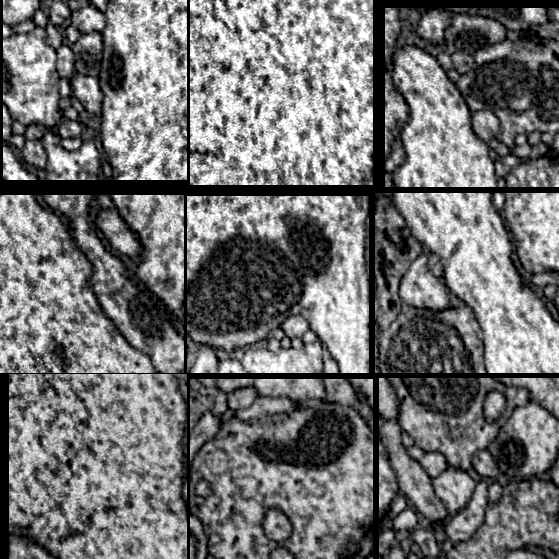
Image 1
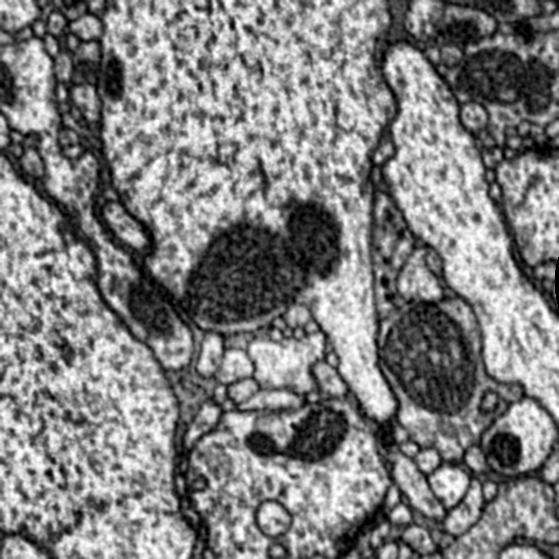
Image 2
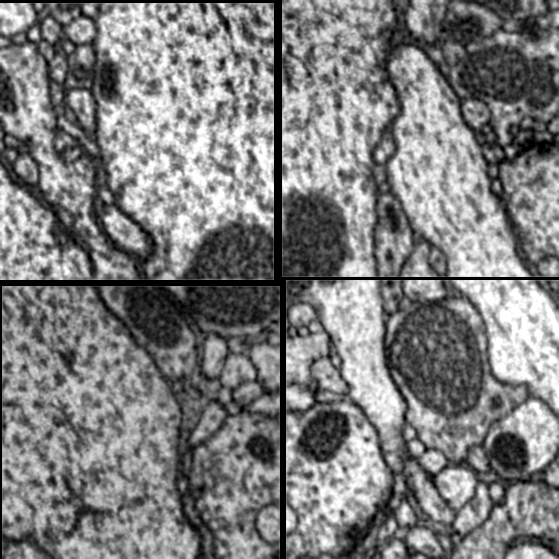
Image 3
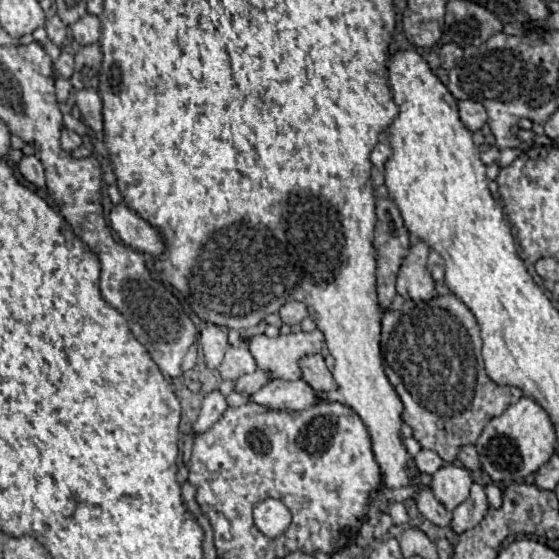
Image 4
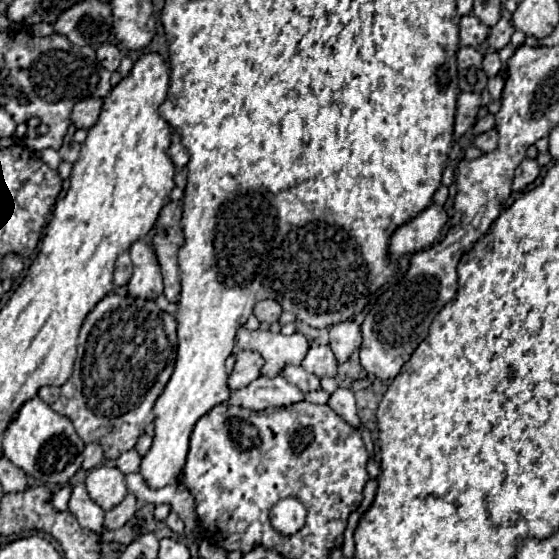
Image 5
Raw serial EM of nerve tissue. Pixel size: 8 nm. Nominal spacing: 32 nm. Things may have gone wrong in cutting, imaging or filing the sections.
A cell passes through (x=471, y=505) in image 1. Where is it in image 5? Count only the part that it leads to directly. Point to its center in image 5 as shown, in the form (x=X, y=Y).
(x=90, y=517)

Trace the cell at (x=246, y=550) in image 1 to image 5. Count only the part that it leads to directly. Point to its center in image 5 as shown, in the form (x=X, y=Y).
(x=237, y=467)

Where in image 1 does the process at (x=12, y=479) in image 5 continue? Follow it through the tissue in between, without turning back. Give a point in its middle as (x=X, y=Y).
(x=558, y=472)

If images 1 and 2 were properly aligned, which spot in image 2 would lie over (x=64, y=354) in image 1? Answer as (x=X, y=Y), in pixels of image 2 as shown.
(x=67, y=346)

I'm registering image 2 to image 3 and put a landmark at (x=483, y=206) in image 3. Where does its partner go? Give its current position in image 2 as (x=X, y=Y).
(x=481, y=209)

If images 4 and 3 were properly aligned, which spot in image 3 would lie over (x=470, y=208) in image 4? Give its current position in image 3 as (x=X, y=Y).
(x=472, y=205)

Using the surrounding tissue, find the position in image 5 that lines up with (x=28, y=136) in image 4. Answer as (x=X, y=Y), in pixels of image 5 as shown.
(x=530, y=136)

